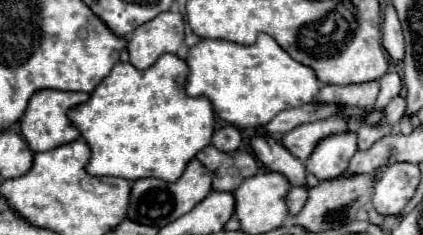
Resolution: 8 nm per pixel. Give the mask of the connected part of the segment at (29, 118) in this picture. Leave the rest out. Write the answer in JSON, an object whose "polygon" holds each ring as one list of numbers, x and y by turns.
{"polygon":[[43,89,37,91,31,101,29,107,21,119,21,133,29,145,29,149,33,153,41,153,41,151,51,151,59,145,77,141,81,137,81,133,75,129,75,125,69,121,67,111,75,105,81,105,89,99,89,93,67,93,67,91,57,91,57,89]]}

